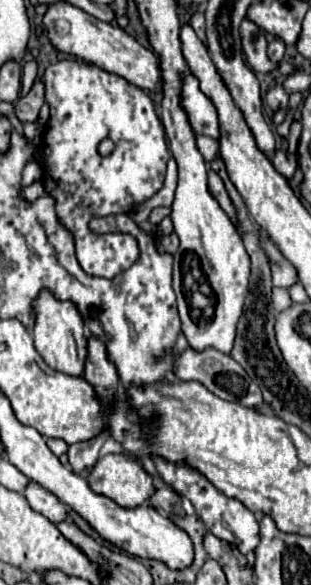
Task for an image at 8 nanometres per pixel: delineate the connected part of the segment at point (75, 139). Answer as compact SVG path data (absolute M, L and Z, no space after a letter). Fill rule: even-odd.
M61 60L57 64L51 64L41 80L45 84L45 100L51 108L51 118L47 122L41 148L47 168L45 190L57 200L57 216L61 218L61 222L65 222L65 226L69 226L69 230L73 230L75 234L77 260L81 268L91 276L113 278L127 270L139 258L137 240L129 234L97 234L91 232L87 224L93 216L129 212L133 206L141 204L163 186L169 152L161 120L147 92L91 64ZM103 138L111 138L115 142L115 150L109 156L101 156L97 152L97 140Z

